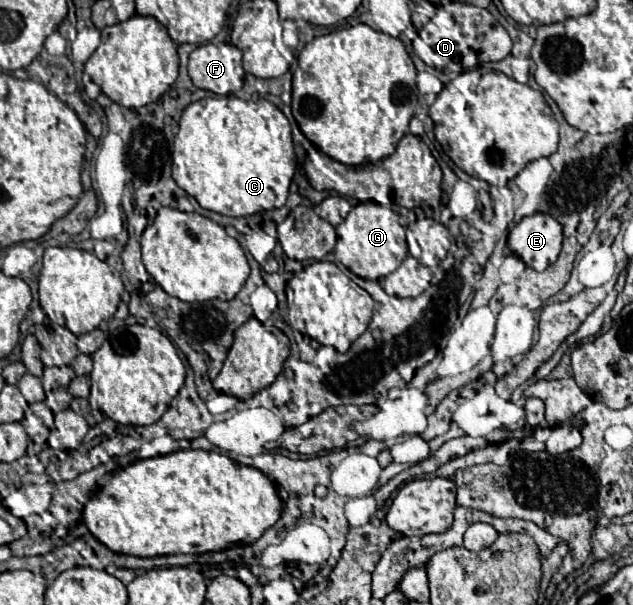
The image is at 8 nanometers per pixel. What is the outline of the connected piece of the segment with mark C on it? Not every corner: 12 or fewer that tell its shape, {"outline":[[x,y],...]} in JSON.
{"outline":[[189,104],[172,177],[239,218],[285,204],[296,160],[275,104]]}

